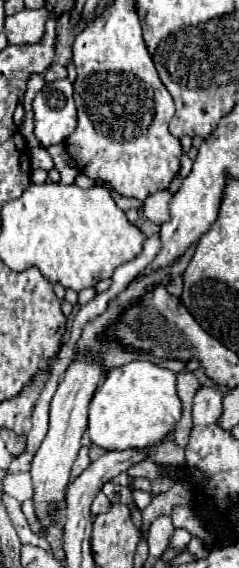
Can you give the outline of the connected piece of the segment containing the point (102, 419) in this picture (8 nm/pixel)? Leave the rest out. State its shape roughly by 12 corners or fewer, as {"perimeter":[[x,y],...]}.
{"perimeter":[[135,360],[107,372],[89,440],[149,448],[179,422],[175,374]]}

